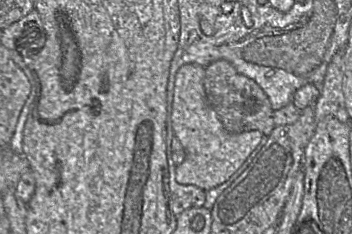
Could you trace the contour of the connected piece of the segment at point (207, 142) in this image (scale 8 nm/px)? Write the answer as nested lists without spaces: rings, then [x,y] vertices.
[[[187,63],[178,69],[174,82],[171,124],[174,136],[185,150],[184,161],[176,166],[176,181],[207,191],[222,184],[235,173],[259,145],[263,134],[257,130],[238,134],[228,132],[207,102],[204,75],[205,68],[197,63]]]

